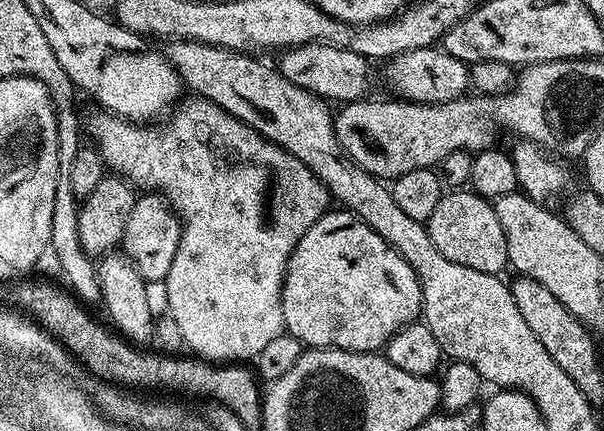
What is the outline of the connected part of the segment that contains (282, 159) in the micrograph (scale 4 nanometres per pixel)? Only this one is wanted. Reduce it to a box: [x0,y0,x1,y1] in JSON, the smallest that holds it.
[85,96,333,364]

